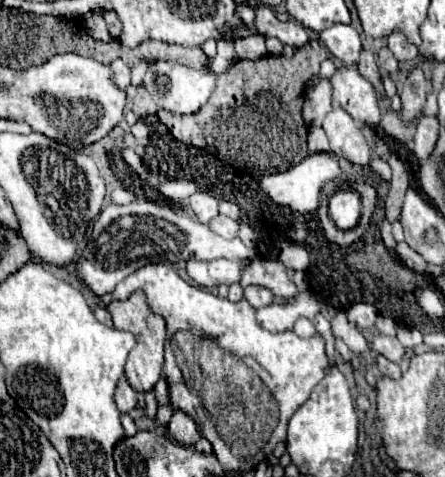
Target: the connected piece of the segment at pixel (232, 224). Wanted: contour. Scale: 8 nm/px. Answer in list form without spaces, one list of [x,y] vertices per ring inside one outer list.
[[[218,215],[218,217],[214,217],[208,225],[210,225],[212,231],[216,231],[218,235],[222,235],[222,237],[226,237],[226,239],[232,239],[232,237],[238,235],[238,221],[234,221],[234,219],[230,219],[230,217]]]

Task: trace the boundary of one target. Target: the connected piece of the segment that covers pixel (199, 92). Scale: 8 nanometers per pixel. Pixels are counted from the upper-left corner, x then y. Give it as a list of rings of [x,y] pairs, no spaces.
[[[218,41],[218,53],[216,53],[214,59],[210,59],[208,67],[190,69],[190,67],[184,67],[184,65],[174,63],[174,61],[158,61],[146,71],[144,87],[148,89],[150,97],[154,99],[154,103],[160,109],[172,111],[176,115],[194,115],[210,99],[210,95],[216,87],[216,79],[222,73],[226,73],[236,63],[236,59],[238,57],[236,57],[236,51],[234,51],[234,43],[232,41]]]

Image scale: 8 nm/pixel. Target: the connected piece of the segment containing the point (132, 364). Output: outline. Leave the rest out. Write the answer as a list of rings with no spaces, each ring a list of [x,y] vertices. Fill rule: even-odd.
[[[134,291],[126,301],[112,301],[106,309],[110,311],[116,329],[132,331],[132,333],[138,335],[138,345],[130,351],[130,359],[126,363],[126,379],[128,379],[128,383],[138,393],[146,393],[146,391],[154,389],[154,385],[158,383],[158,379],[162,375],[162,367],[164,367],[166,321],[160,315],[152,313],[152,309],[146,303],[146,295],[142,291]]]

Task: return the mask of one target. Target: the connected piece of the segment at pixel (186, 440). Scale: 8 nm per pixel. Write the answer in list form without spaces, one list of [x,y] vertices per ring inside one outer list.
[[[174,411],[172,419],[168,423],[168,435],[184,445],[194,445],[200,439],[198,427],[194,427],[194,419],[190,419],[182,411]]]

